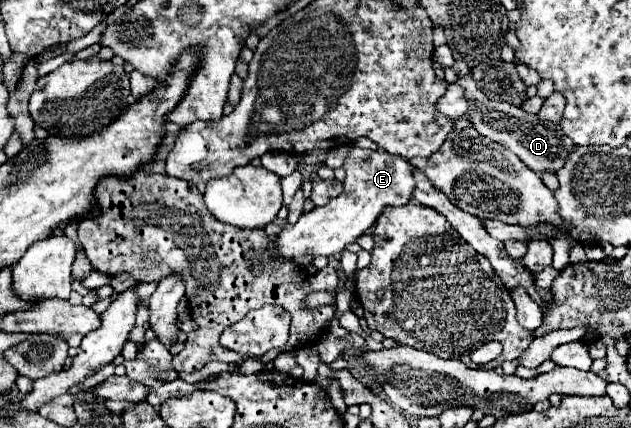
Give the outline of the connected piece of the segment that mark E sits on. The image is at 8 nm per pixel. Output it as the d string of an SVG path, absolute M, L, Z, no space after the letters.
M351 147L343 169L347 171L343 193L329 201L329 205L315 207L309 213L303 213L295 225L287 225L281 235L275 239L275 253L293 259L301 253L311 253L311 257L333 255L345 249L347 243L357 241L369 227L375 225L385 207L405 205L415 189L413 165L409 159L391 155L387 151L369 151L361 147Z

